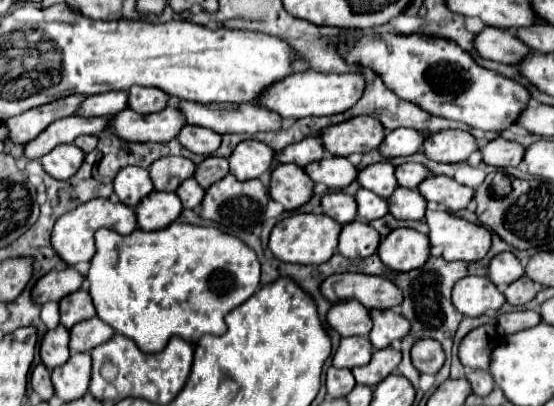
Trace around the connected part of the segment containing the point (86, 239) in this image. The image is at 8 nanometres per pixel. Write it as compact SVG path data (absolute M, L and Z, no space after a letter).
M92 199L80 207L76 207L74 211L66 213L64 217L60 217L54 225L54 233L52 233L52 247L56 249L56 253L68 263L68 265L76 265L80 261L90 261L96 253L96 245L94 245L94 233L102 227L114 229L118 233L132 233L138 223L136 223L136 213L132 207L124 205L124 203L112 203L110 199Z

